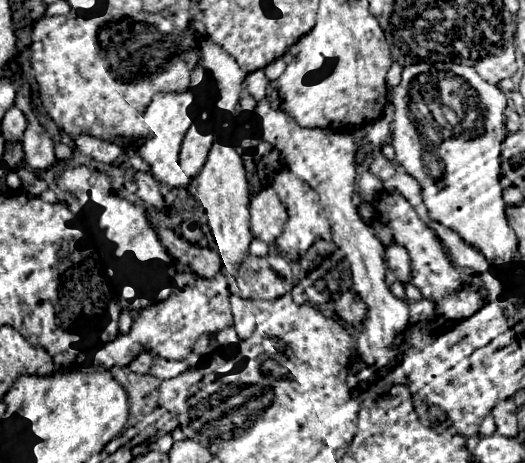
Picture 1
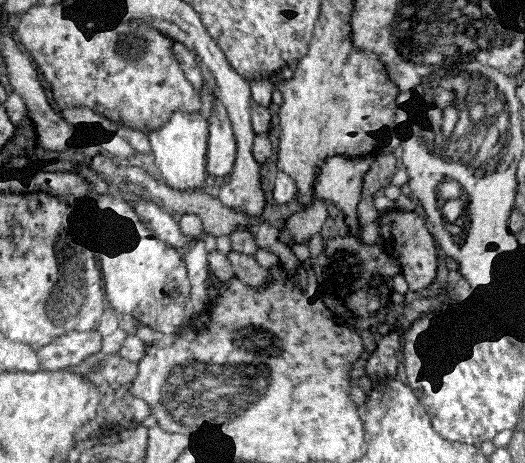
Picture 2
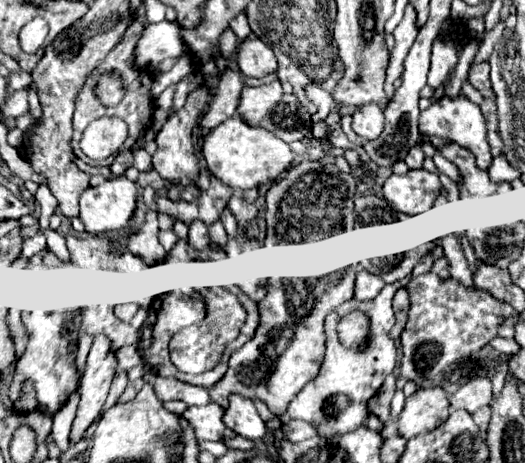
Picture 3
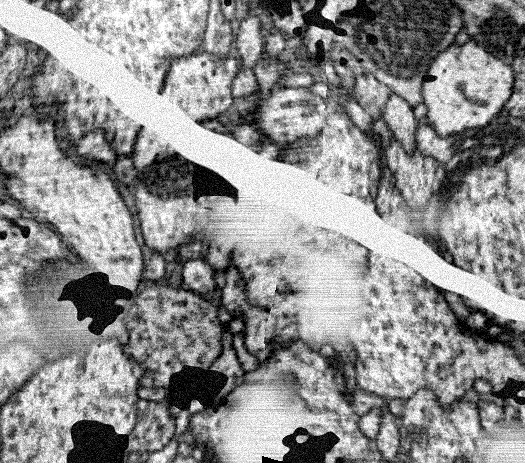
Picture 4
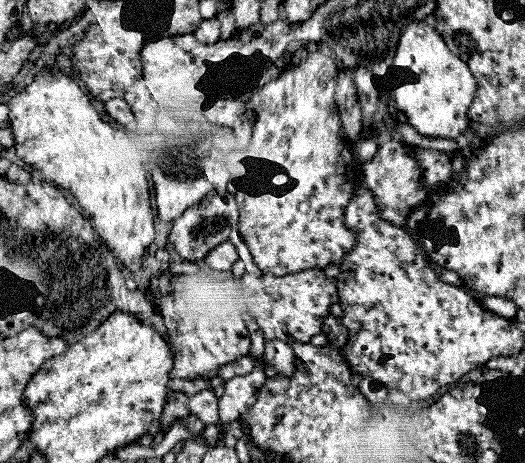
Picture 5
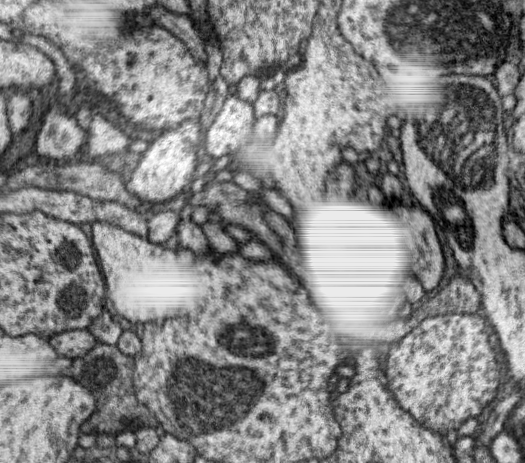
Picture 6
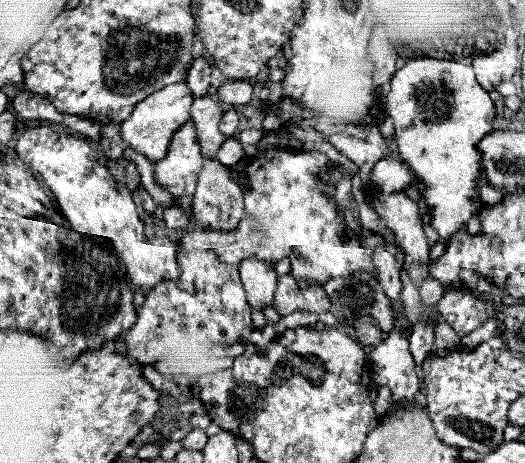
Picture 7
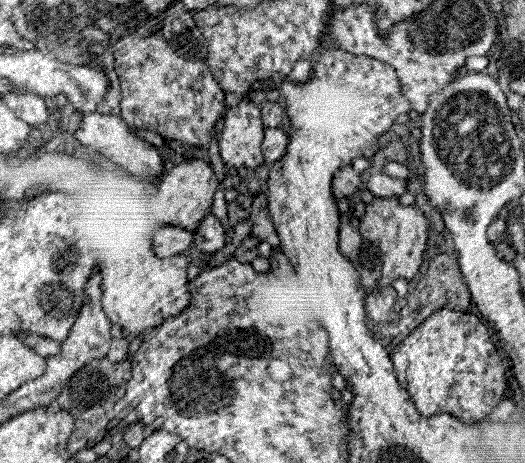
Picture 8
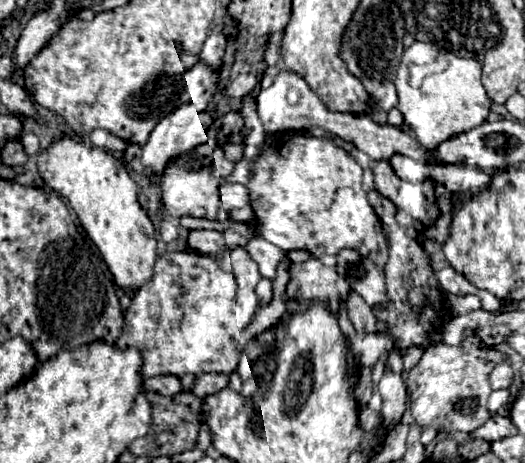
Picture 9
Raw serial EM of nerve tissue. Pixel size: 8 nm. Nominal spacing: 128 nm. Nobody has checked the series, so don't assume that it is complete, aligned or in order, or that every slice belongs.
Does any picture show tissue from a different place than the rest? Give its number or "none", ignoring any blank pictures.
3

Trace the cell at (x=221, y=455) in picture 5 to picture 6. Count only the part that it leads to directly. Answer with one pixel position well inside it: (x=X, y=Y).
(x=174, y=454)

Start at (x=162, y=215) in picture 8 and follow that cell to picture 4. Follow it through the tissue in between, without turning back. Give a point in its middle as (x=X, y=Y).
(x=196, y=89)

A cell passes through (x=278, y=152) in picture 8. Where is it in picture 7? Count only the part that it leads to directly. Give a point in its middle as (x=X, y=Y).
(x=232, y=152)

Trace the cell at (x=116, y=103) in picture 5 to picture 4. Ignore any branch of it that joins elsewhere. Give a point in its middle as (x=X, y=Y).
(x=94, y=144)

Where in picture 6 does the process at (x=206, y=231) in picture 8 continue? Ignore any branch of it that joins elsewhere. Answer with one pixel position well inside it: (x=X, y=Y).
(x=190, y=236)

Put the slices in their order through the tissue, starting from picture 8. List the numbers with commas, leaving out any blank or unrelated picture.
8, 6, 2, 1, 7, 9, 4, 5

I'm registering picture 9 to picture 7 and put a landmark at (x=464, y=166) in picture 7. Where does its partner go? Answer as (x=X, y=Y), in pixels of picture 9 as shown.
(x=468, y=153)

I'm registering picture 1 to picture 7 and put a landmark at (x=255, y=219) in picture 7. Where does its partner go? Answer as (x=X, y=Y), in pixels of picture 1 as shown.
(x=255, y=212)

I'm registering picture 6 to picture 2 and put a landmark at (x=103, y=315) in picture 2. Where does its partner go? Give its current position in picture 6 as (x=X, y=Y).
(x=110, y=311)

